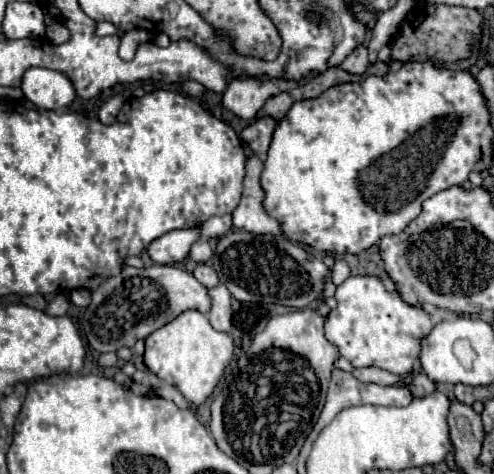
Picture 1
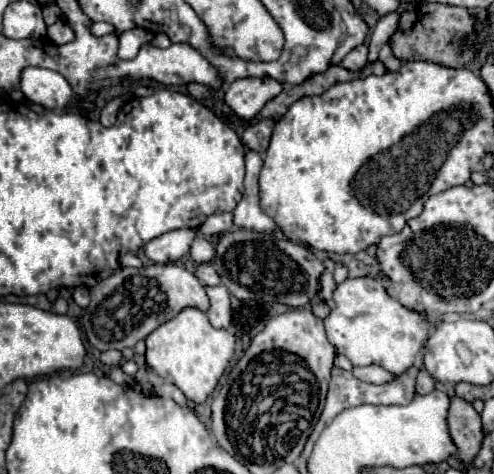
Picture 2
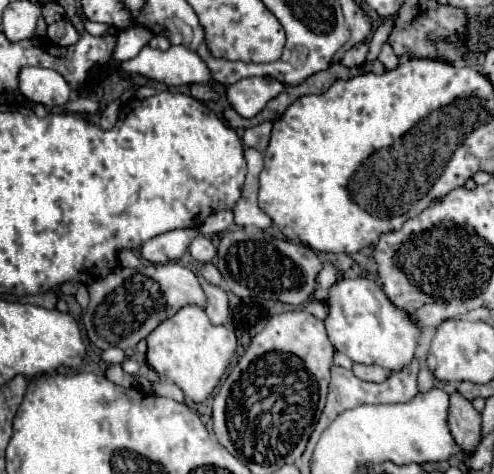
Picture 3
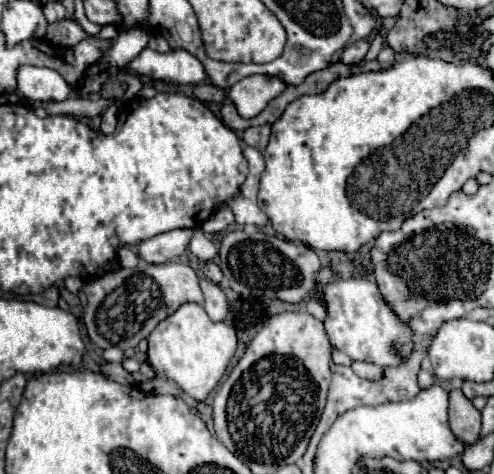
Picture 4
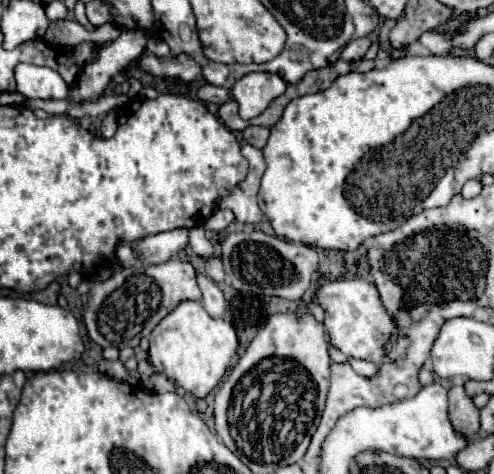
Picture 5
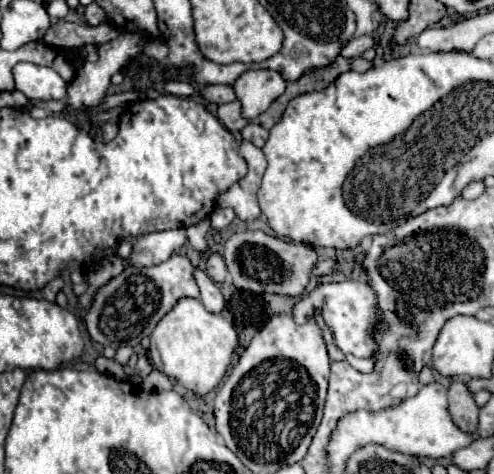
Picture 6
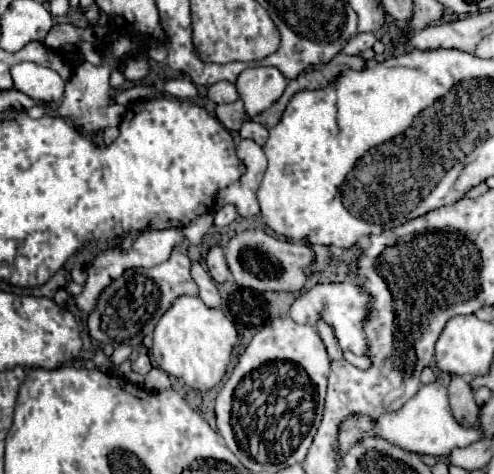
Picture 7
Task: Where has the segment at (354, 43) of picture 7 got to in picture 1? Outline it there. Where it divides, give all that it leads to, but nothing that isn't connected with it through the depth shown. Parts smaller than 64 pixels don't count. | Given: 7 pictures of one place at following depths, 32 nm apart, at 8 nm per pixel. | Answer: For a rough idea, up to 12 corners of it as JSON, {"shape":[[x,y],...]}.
{"shape":[[358,46],[340,64],[346,72],[364,74],[368,68],[368,50]]}

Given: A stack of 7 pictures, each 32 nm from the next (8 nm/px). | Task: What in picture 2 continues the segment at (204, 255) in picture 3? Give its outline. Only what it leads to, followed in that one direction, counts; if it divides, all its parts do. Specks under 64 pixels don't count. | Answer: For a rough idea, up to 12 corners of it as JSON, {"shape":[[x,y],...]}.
{"shape":[[204,236],[192,242],[190,256],[198,264],[210,262],[216,254]]}

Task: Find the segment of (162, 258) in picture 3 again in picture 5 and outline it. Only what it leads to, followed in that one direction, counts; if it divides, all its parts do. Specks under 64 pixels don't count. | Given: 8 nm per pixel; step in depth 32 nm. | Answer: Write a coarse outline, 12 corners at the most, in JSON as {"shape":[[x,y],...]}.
{"shape":[[188,230],[138,240],[138,258],[162,264],[188,244]]}

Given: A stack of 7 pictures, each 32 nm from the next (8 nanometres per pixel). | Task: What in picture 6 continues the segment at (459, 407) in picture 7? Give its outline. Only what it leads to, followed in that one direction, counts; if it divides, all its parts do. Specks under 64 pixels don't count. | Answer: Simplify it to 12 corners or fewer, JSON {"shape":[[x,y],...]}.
{"shape":[[464,380],[448,388],[450,414],[466,432],[476,432],[478,406]]}

